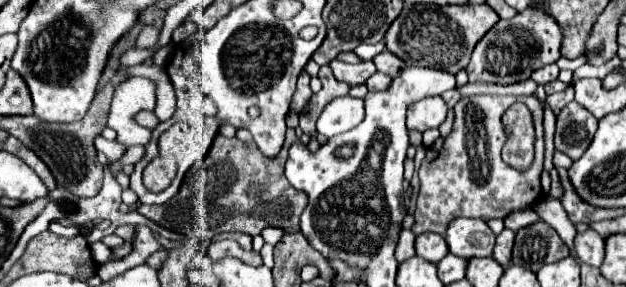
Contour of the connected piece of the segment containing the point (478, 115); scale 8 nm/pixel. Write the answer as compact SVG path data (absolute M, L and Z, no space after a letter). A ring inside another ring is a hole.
M470 96L460 98L454 106L456 122L448 136L440 136L428 150L420 166L420 192L414 212L412 232L438 232L444 234L454 218L482 218L504 220L508 214L532 208L542 200L540 172L544 162L544 108L538 96ZM514 102L524 102L534 114L536 126L536 158L530 170L512 170L500 158L500 148L508 140L508 132L502 124L502 114Z

